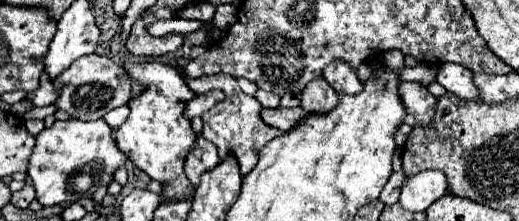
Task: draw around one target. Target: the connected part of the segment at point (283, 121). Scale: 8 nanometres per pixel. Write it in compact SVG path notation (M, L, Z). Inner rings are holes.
M261 108L261 120L267 124L267 126L273 126L281 132L287 132L295 126L295 122L305 116L305 110L303 108L277 108L277 110L263 110Z

